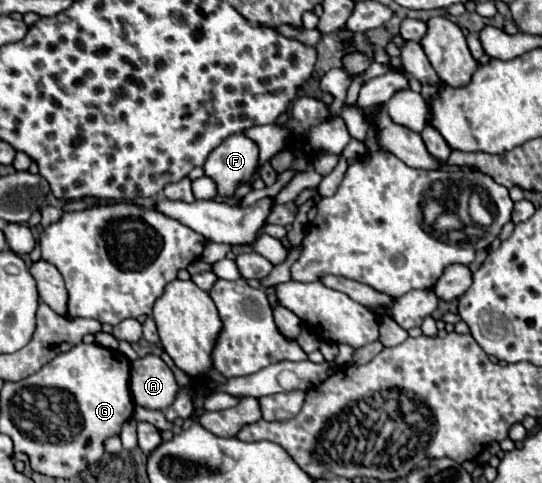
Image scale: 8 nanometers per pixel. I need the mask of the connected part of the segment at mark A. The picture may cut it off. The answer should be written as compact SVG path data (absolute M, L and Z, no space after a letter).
M144 355L132 361L130 391L136 405L166 409L176 397L178 383L170 367L158 355Z

